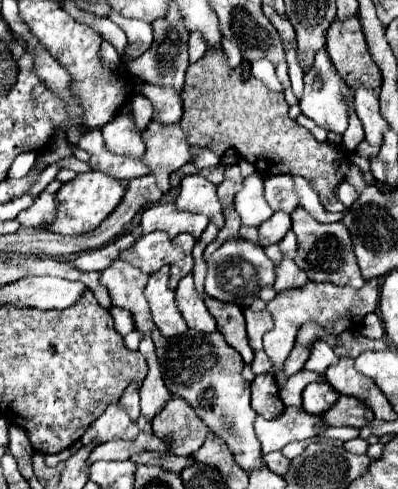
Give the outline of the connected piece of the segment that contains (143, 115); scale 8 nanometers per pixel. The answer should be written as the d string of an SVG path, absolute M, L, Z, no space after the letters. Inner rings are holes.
M135 101L133 103L133 119L137 121L137 129L141 129L141 131L149 125L151 115L153 115L153 111L149 109L149 105L151 105L149 101Z

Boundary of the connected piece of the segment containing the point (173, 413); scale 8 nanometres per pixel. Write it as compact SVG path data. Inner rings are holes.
M173 397L153 419L153 433L173 441L171 453L189 457L203 445L209 429L185 399Z

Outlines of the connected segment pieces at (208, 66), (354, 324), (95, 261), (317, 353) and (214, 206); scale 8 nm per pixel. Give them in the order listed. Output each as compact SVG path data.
M207 49L197 63L189 65L181 99L183 117L179 125L185 129L189 145L205 147L217 155L233 147L265 177L281 173L301 175L317 191L327 211L343 211L343 203L335 197L335 187L345 179L351 161L349 153L337 145L315 141L307 129L301 129L287 115L289 105L283 93L269 91L255 77L245 79L241 67L231 71L221 49Z
M377 279L367 281L361 289L307 281L301 289L285 289L285 293L277 293L275 299L267 303L267 311L271 313L271 317L275 321L275 329L263 337L265 353L269 355L269 359L273 361L273 367L275 367L277 385L281 387L287 381L287 377L281 373L281 365L287 359L287 355L291 353L291 349L295 345L295 335L303 323L315 321L317 325L330 330L333 336L337 336L347 329L353 331L357 328L360 331L363 317L367 313L375 311L377 303L379 303L379 281Z
M125 233L125 235L117 237L115 241L107 243L105 247L99 247L99 249L93 249L93 251L85 251L85 253L81 253L79 257L75 257L71 261L81 271L101 271L101 269L107 269L119 257L121 251L129 249L135 243L135 239L137 237L133 233Z
M313 341L311 343L311 355L309 355L307 363L305 363L305 369L323 375L325 369L329 365L335 365L337 361L339 361L339 357L333 353L333 347L329 343L325 343L325 341Z
M189 175L181 179L175 205L181 211L207 215L217 229L223 227L223 211L217 199L217 187L201 175Z

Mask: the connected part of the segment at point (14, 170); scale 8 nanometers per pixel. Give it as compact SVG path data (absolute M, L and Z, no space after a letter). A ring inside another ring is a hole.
M21 153L21 155L17 155L15 161L13 161L13 165L11 165L11 169L9 169L7 177L15 177L15 179L25 177L29 173L29 169L33 167L35 157L37 157L37 153Z

